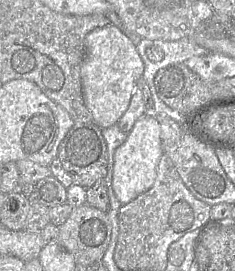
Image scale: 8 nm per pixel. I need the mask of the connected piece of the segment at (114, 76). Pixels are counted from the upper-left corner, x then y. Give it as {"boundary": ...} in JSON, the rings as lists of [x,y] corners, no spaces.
{"boundary":[[[110,23],[86,35],[85,57],[81,65],[82,94],[97,126],[103,129],[117,124],[127,110],[143,72],[144,63],[137,47],[119,24]]]}

